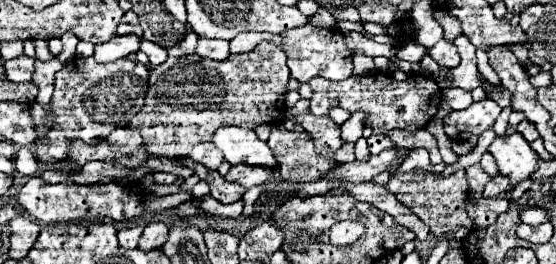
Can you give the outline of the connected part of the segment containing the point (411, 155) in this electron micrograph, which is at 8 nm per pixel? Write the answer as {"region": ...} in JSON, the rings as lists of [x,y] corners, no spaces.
{"region":[[[415,148],[408,152],[408,155],[406,155],[404,162],[399,167],[398,171],[400,171],[400,173],[404,173],[414,168],[422,168],[438,174],[441,173],[446,167],[447,164],[444,162],[441,162],[439,165],[432,166],[429,161],[428,151],[424,148]]]}

